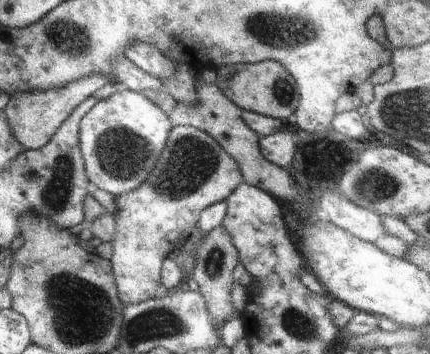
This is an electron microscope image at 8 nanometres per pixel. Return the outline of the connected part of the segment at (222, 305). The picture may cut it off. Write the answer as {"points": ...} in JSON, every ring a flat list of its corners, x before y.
{"points":[[222,224,207,233,203,244,197,248,197,264,193,268,193,280,199,284,199,290,209,308,210,318,213,318,213,326,221,326,233,314,233,304,231,304,229,292,231,292,231,284,233,284,231,272,239,262,237,252,232,244,231,236]]}

